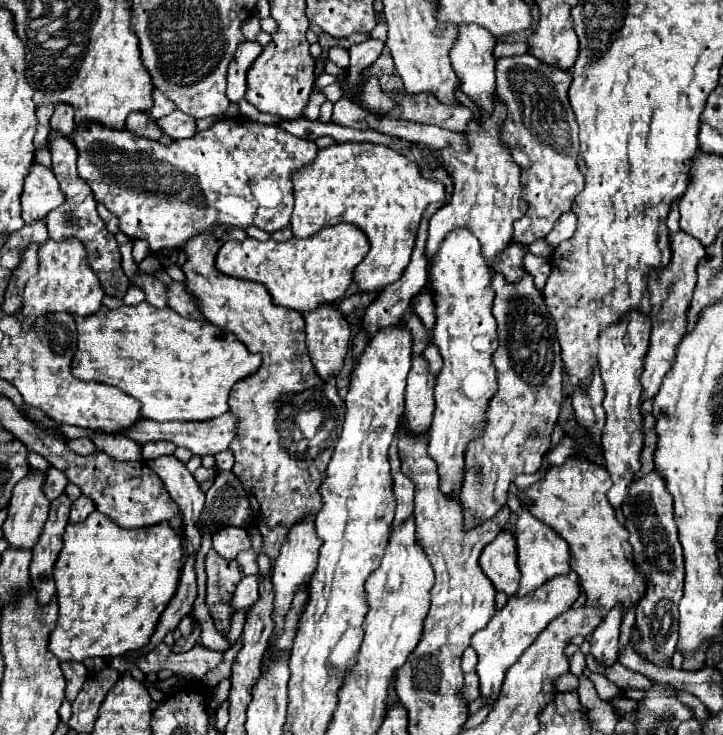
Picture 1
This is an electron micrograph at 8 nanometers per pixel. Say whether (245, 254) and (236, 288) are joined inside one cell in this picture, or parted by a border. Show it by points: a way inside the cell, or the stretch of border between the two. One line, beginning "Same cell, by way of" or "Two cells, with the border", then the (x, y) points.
Two cells, with the border (247, 236), (242, 242), (225, 242), (220, 247), (214, 260), (215, 268), (220, 273), (230, 277), (262, 283), (271, 295), (272, 303), (303, 314)

